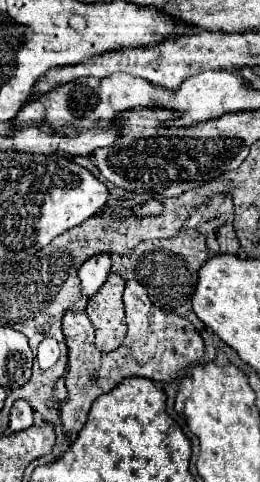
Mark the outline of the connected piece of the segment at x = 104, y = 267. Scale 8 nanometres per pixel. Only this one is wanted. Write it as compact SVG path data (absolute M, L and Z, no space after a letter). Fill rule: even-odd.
M102 253L98 257L88 259L80 269L78 269L78 277L80 277L80 291L84 299L92 299L98 289L104 285L104 281L110 275L110 255Z

